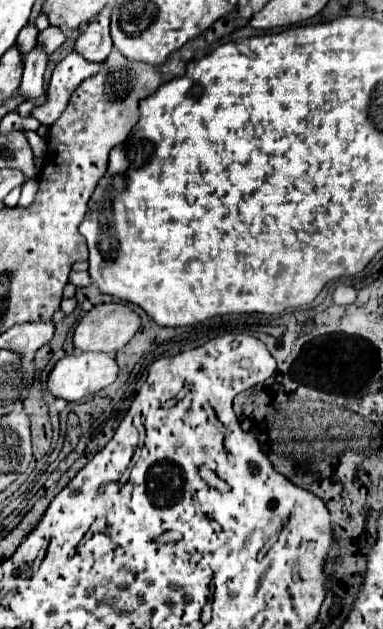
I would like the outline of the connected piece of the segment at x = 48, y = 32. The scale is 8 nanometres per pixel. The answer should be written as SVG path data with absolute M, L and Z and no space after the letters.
M50 26L50 28L46 28L44 32L38 34L38 42L44 46L44 50L48 54L56 52L64 44L64 40L66 40L66 34L58 26Z

